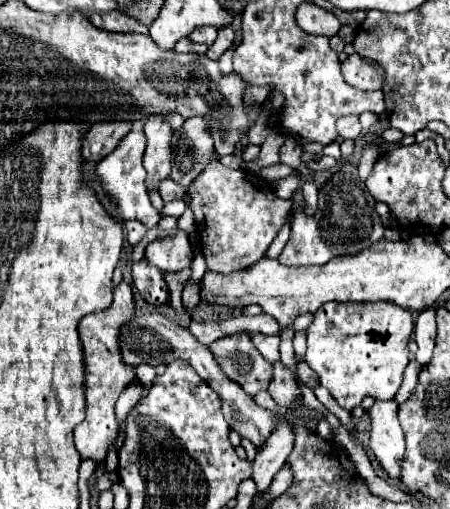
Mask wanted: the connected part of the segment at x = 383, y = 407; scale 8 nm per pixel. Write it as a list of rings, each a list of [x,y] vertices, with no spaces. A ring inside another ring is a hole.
[[[376,401],[370,409],[370,449],[392,477],[400,477],[400,459],[404,455],[404,435],[398,423],[398,403]]]

